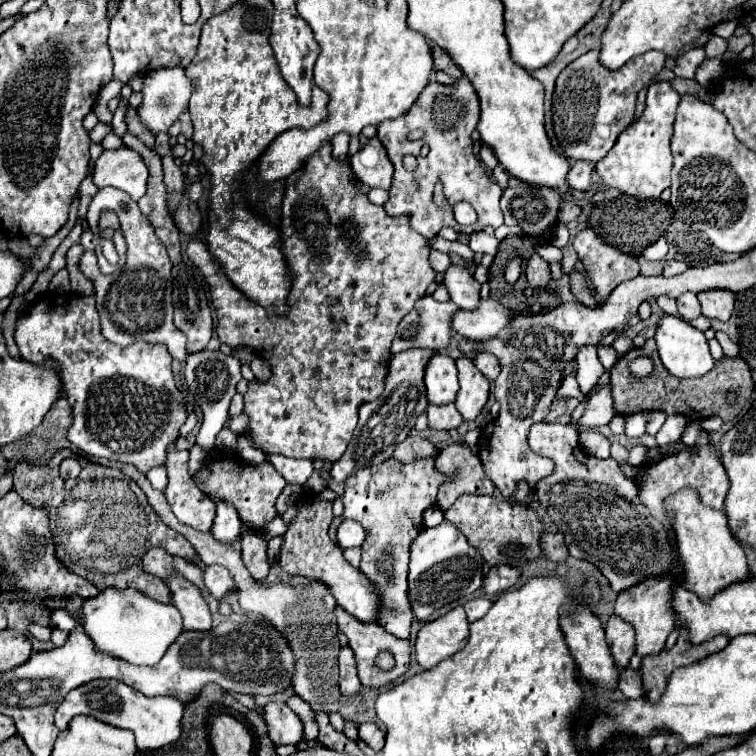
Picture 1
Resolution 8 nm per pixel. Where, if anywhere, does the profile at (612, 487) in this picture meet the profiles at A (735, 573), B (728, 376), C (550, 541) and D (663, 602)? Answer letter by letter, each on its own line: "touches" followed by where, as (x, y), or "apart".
A: touches (681, 561)
B: touches (612, 399)
C: touches (564, 542)
D: touches (647, 578)

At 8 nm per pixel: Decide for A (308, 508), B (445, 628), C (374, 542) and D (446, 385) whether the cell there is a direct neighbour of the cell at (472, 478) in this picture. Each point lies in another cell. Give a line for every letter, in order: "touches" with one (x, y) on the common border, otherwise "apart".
A: apart
B: apart
C: touches (437, 469)
D: apart

